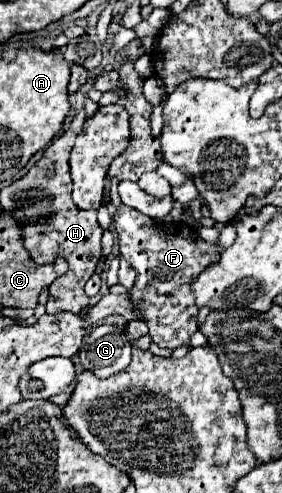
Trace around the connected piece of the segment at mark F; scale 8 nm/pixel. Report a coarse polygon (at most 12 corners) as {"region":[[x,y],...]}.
{"region":[[125,204],[113,222],[137,272],[127,294],[169,350],[189,346],[199,312],[189,284],[233,244]]}

